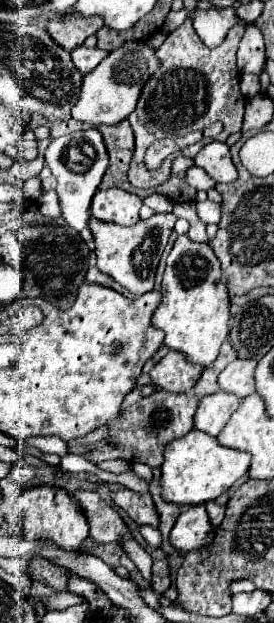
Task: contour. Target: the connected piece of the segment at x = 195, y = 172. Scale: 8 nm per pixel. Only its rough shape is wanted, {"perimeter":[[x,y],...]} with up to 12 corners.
{"perimeter":[[197,165],[187,169],[185,181],[191,187],[209,191],[213,181]]}

